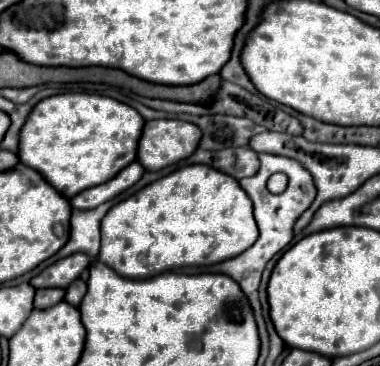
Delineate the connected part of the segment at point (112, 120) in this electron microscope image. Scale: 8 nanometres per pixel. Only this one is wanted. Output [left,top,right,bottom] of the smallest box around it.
[18,93,144,199]

